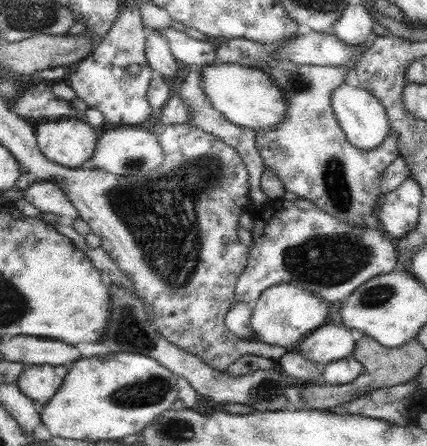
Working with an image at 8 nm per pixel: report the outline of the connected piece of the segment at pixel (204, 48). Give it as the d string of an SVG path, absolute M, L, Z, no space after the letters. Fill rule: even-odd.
M172 26L160 30L164 42L168 44L168 50L172 52L172 58L182 62L182 66L190 66L194 70L202 70L204 66L216 64L216 52L218 46L214 40L198 42L188 38L186 32L176 32Z

